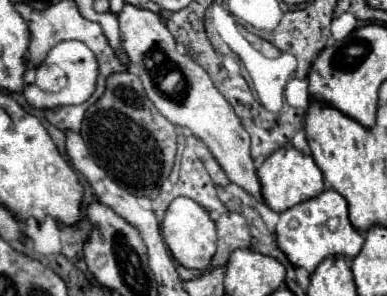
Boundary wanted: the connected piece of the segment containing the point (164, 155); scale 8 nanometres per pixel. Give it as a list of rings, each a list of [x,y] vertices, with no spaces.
[[[131,72],[109,76],[105,94],[85,114],[81,136],[85,138],[97,166],[101,166],[121,188],[135,196],[149,196],[161,186],[163,174],[167,178],[173,168],[177,130],[151,104],[145,96],[141,80]]]

